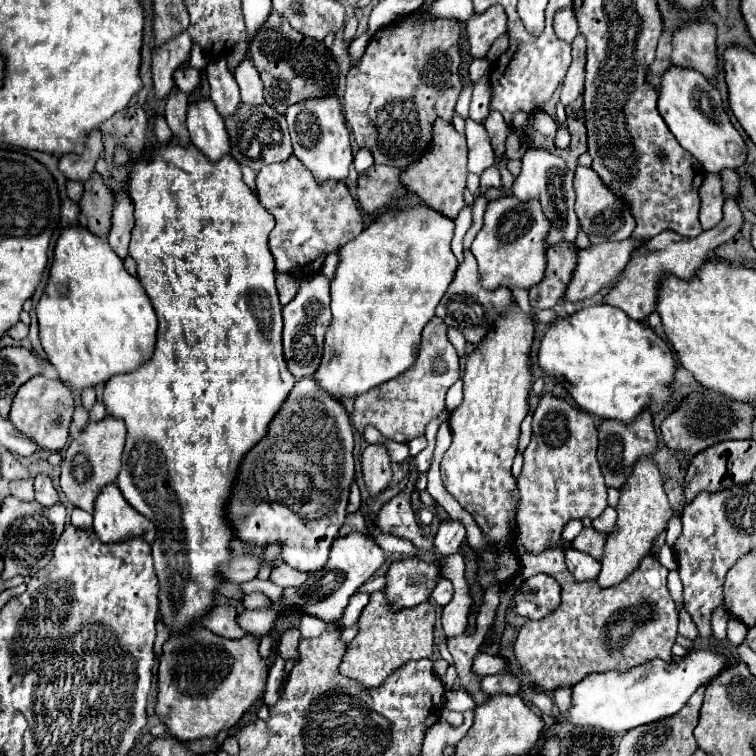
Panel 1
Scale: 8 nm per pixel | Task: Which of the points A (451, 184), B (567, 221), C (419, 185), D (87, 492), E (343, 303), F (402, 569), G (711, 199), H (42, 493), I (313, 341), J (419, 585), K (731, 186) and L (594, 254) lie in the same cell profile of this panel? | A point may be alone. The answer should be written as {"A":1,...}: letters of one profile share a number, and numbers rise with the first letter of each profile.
{"A":1,"B":2,"C":1,"D":3,"E":4,"F":5,"G":6,"H":7,"I":8,"J":5,"K":9,"L":10}

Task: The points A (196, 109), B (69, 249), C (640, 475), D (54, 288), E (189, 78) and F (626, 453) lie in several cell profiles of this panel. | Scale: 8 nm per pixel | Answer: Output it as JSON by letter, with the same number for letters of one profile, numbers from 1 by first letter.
{"A":1,"B":2,"C":3,"D":2,"E":4,"F":5}

